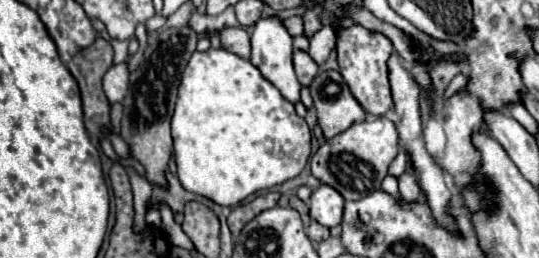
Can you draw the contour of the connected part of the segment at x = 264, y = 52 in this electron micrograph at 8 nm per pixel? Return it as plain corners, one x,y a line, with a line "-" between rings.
269,16
269,18
259,18
255,22
255,32
251,36
251,62
261,70
261,74
289,100
289,102
299,102
299,90
301,84
293,72
293,36
285,28
283,20
279,16

